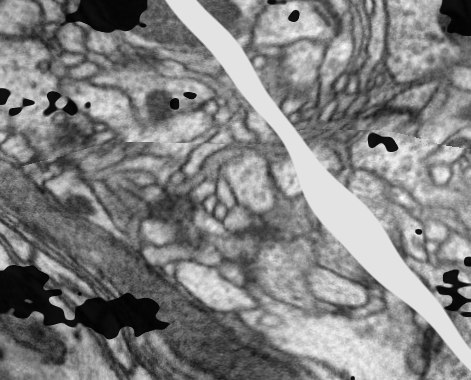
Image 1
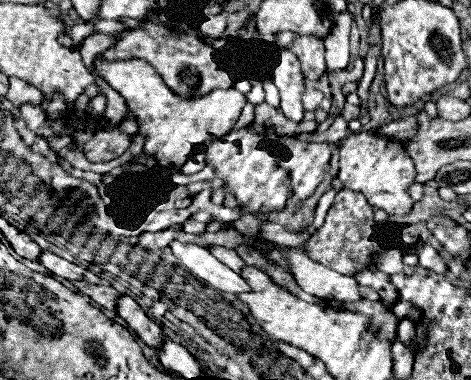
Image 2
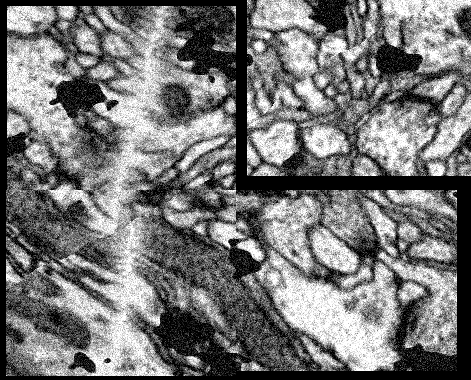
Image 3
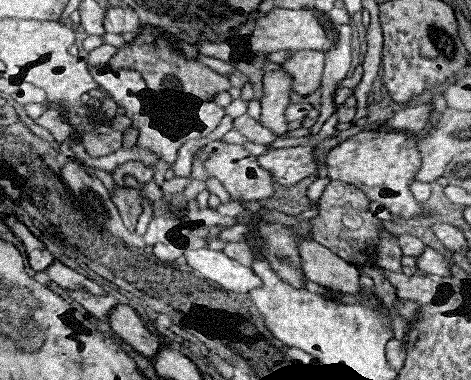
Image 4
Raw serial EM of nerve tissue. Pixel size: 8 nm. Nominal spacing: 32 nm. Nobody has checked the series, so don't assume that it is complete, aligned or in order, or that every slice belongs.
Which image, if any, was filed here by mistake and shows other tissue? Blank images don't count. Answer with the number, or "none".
none

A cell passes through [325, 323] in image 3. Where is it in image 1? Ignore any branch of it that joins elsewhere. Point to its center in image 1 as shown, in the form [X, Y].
[373, 352]

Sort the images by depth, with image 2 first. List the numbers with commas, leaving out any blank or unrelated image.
2, 4, 1, 3

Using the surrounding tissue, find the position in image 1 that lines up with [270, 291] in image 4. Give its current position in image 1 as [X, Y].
[265, 309]

